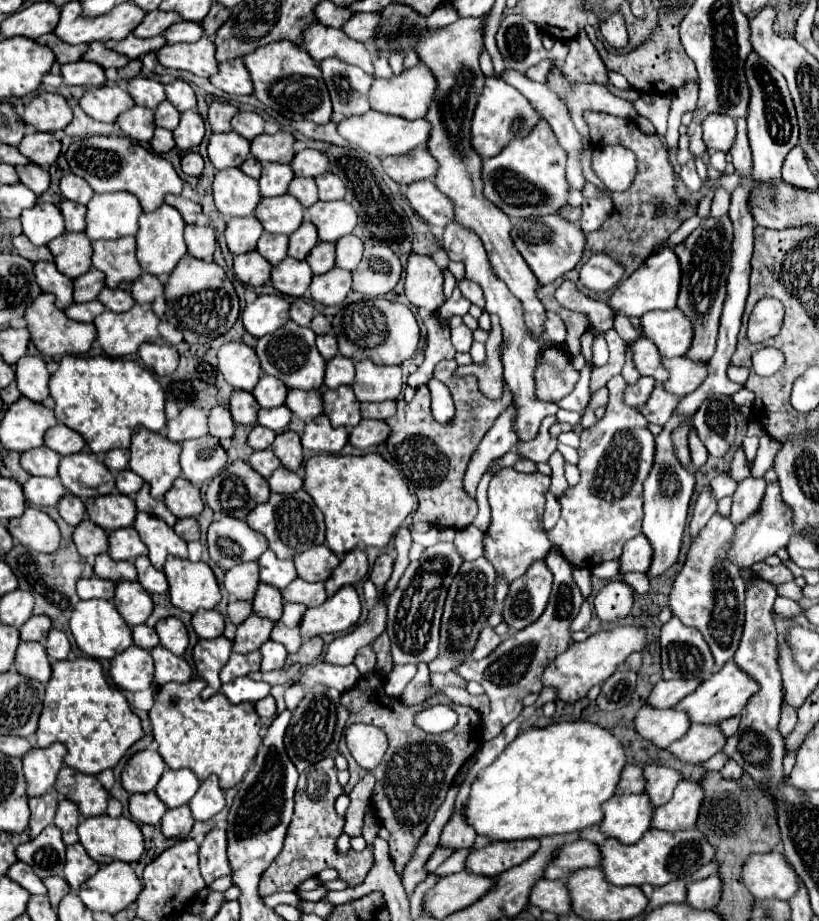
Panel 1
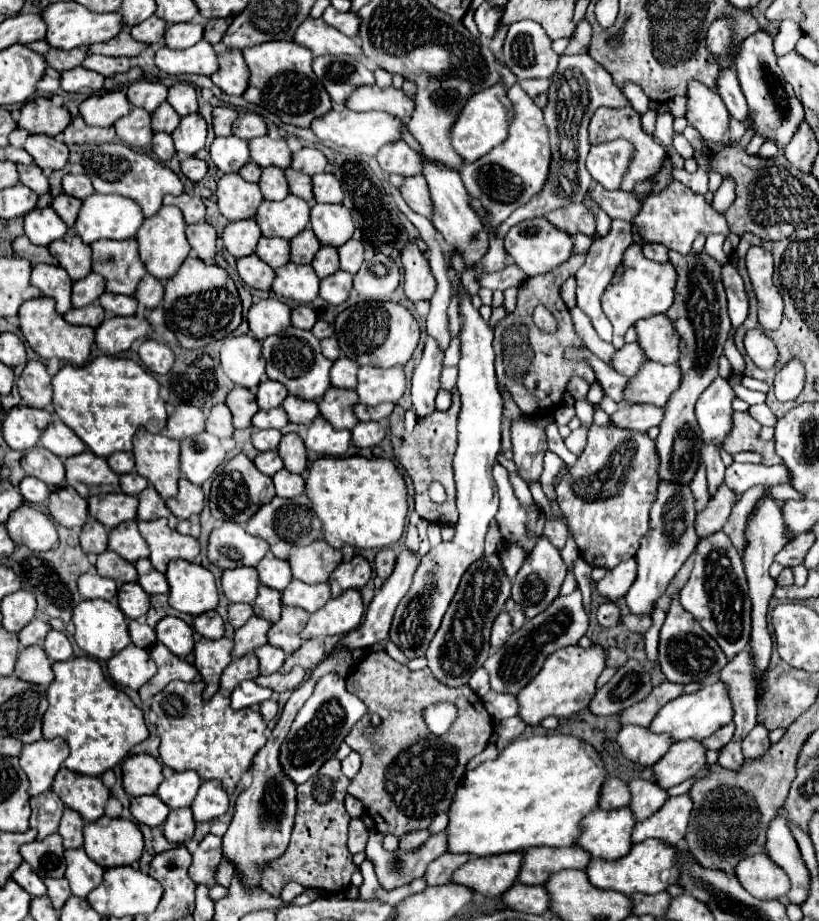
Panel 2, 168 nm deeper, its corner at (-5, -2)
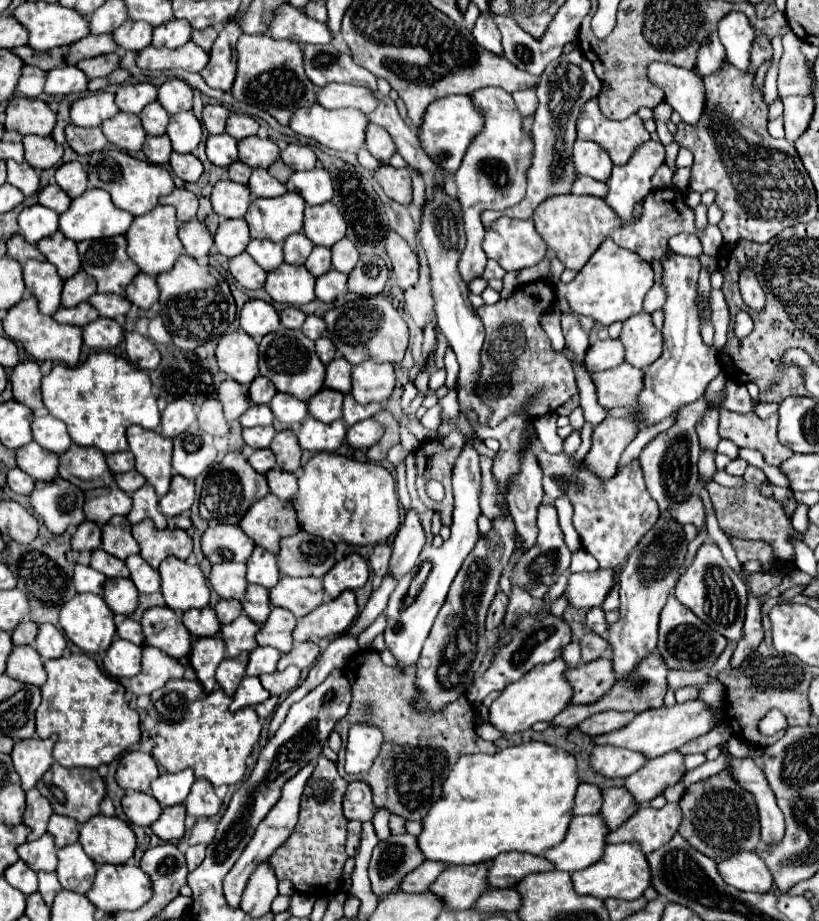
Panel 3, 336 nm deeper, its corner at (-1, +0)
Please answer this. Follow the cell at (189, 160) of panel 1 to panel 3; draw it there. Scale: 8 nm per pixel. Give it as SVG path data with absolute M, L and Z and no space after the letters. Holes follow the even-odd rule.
M172 152L170 166L172 166L174 174L178 178L182 178L184 182L196 182L200 178L200 174L202 174L202 162L192 154Z

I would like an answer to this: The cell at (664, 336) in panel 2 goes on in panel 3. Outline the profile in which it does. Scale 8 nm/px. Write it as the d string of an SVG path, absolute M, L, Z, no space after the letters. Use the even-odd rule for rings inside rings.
M650 314L630 316L624 322L622 344L626 344L626 362L646 370L662 354L662 332L652 324Z

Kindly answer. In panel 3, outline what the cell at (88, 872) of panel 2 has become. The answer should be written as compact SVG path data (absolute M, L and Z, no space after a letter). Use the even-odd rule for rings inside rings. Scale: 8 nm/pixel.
M82 844L60 848L58 860L60 862L58 862L56 874L62 888L78 892L78 894L86 894L90 886L94 884L96 864L86 856L86 852L82 850Z

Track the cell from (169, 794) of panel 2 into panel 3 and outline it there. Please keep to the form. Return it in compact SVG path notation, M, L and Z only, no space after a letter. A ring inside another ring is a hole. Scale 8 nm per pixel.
M190 768L178 774L162 774L152 782L152 796L162 804L162 808L184 804L194 780L196 778Z

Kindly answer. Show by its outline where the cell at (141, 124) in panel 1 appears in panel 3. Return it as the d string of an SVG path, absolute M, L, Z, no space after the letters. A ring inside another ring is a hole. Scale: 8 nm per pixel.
M118 112L114 118L102 122L102 132L108 138L108 142L112 142L114 146L118 146L120 150L126 152L138 152L144 146L146 140L146 132L140 124L140 118L128 112Z

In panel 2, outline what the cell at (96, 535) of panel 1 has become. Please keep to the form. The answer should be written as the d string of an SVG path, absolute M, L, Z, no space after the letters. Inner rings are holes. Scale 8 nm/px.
M88 518L88 522L82 528L80 534L80 546L86 554L102 554L108 548L108 532L102 524L98 524L94 518Z

